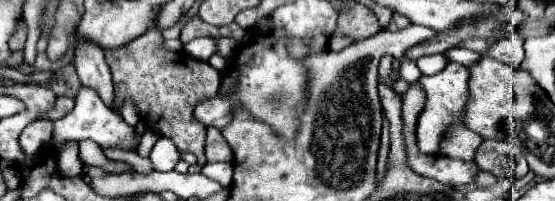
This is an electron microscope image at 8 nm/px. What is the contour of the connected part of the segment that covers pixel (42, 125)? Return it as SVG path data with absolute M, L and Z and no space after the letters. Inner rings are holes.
M38 119L30 123L22 135L20 135L20 145L28 157L36 155L42 147L50 143L52 137L52 121L50 119Z

